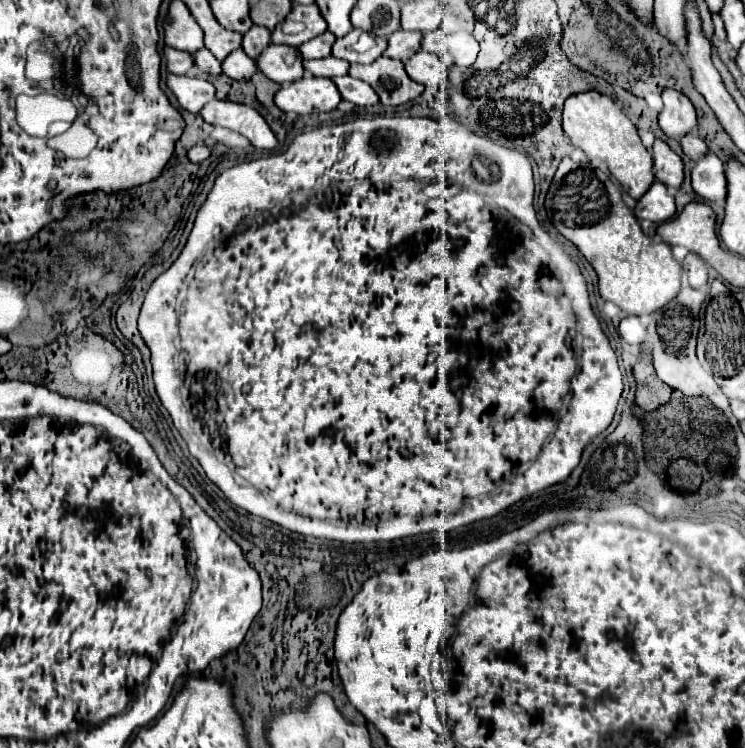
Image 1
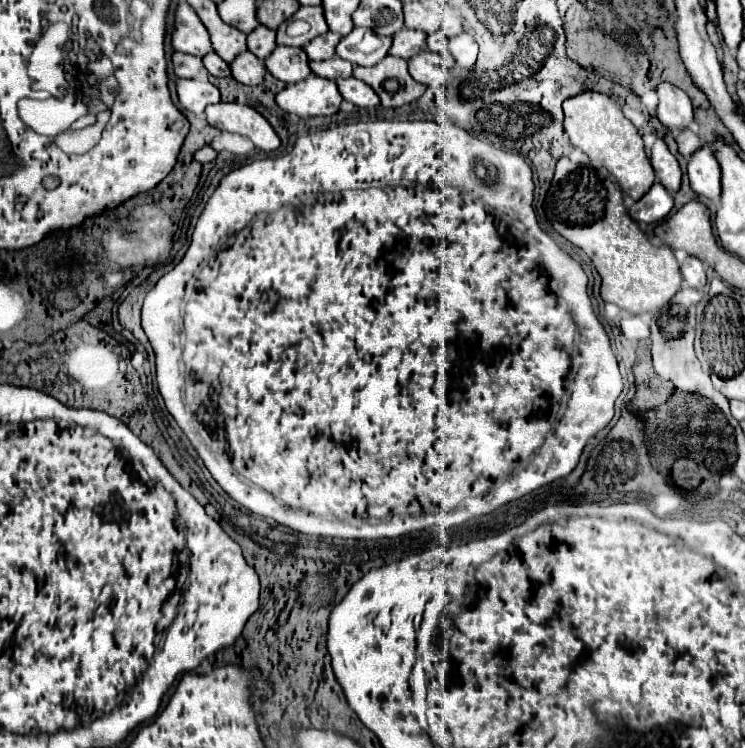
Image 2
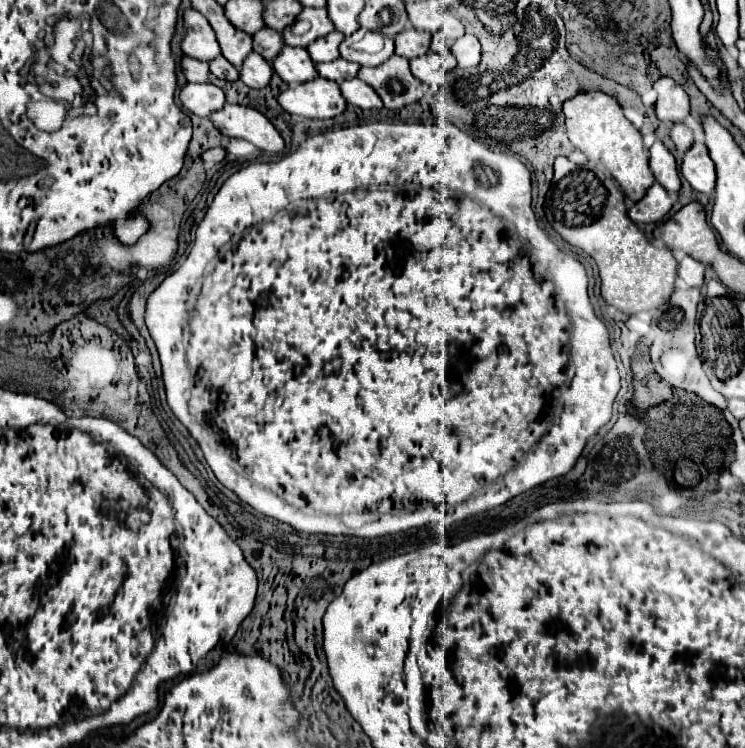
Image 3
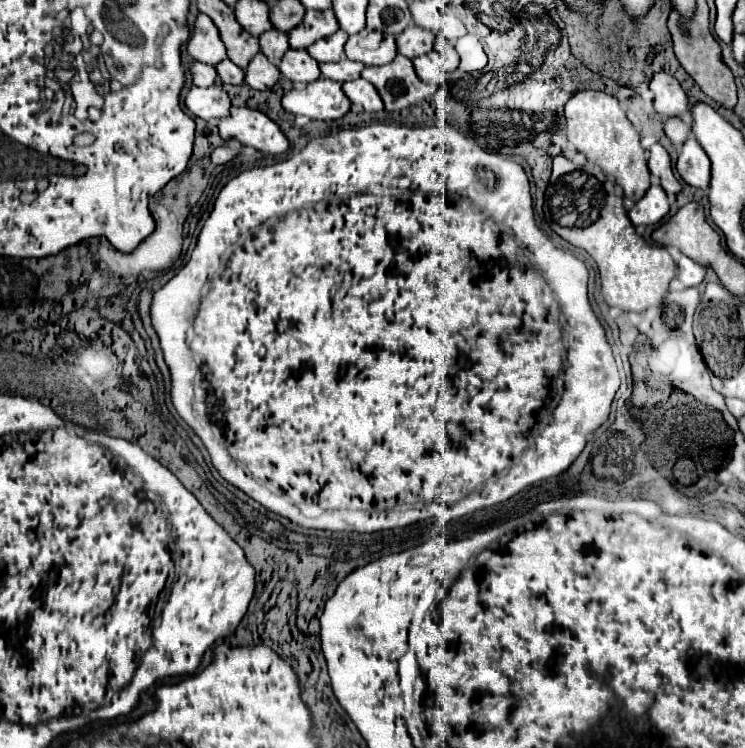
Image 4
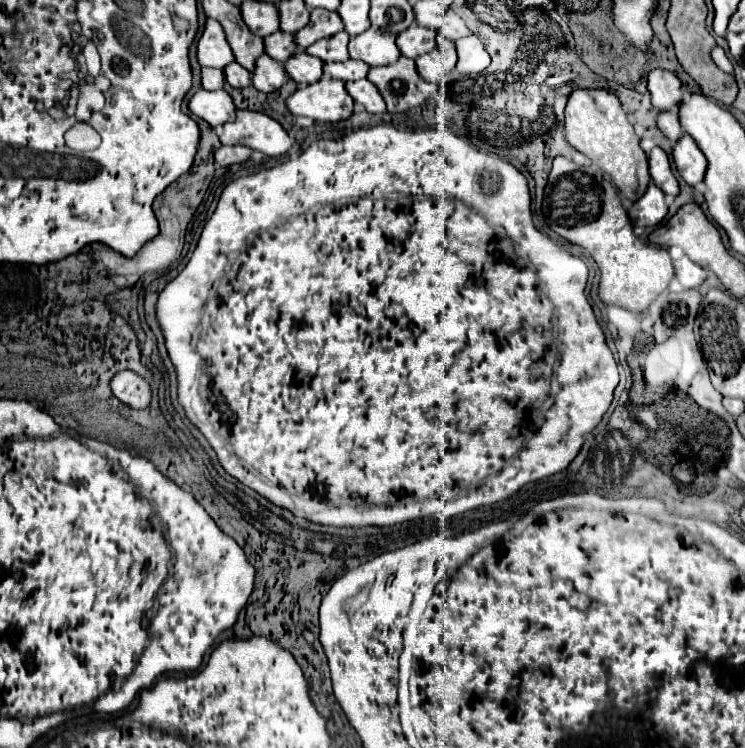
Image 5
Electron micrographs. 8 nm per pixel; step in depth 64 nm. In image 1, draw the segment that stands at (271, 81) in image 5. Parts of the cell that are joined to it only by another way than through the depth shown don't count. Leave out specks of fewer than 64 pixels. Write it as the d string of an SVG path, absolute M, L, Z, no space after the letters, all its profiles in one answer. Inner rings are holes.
M242 48L230 52L220 64L222 64L222 72L232 80L250 80L252 74L258 70L256 62L250 56L246 56Z

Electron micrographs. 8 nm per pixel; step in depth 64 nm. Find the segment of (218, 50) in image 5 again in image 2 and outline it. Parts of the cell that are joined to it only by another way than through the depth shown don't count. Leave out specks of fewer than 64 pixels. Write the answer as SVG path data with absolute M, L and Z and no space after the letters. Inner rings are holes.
M180 2L174 14L174 32L172 32L172 48L178 52L186 52L202 58L212 52L212 44L208 40L208 30L200 24L200 18L186 2Z

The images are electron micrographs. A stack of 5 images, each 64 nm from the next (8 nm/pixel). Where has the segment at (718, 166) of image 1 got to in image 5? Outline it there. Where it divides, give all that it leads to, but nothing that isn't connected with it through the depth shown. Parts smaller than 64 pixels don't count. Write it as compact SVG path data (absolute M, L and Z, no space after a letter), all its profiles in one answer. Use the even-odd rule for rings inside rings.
M684 134L678 144L674 146L674 164L678 174L690 184L696 186L704 180L706 174L706 156L700 152L700 148L696 146L696 142L692 140L692 136Z

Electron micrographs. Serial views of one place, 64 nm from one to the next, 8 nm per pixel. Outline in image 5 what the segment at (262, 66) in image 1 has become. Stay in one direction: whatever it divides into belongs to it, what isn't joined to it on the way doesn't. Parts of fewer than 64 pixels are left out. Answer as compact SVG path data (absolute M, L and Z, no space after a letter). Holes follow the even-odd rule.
M296 52L284 62L286 74L298 84L310 84L310 82L320 80L322 78L322 66L324 66L322 60L316 60L306 52Z

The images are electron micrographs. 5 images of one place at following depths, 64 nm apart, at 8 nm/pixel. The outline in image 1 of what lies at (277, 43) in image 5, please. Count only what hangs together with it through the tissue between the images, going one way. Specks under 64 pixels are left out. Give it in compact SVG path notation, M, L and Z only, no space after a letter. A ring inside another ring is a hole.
M252 26L246 34L244 34L244 52L250 58L256 58L266 46L270 44L270 30L260 28L260 26Z

